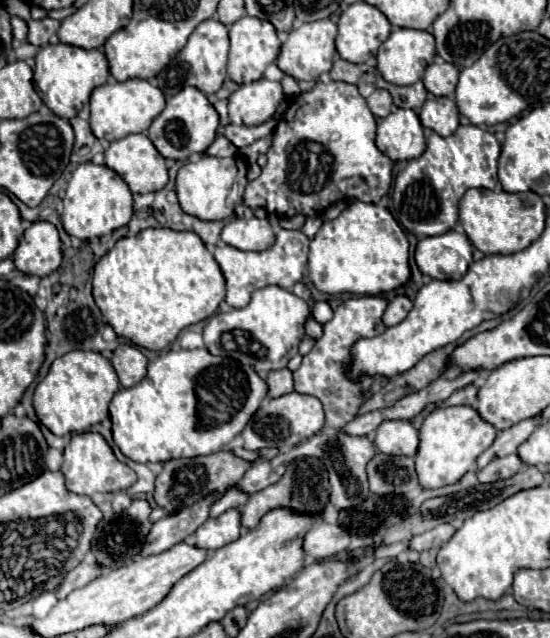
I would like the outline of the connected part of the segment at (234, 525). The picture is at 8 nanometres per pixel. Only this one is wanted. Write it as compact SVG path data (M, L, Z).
M227 510L217 518L209 518L195 532L195 546L203 550L219 550L229 542L235 542L241 534L241 514L237 510Z

